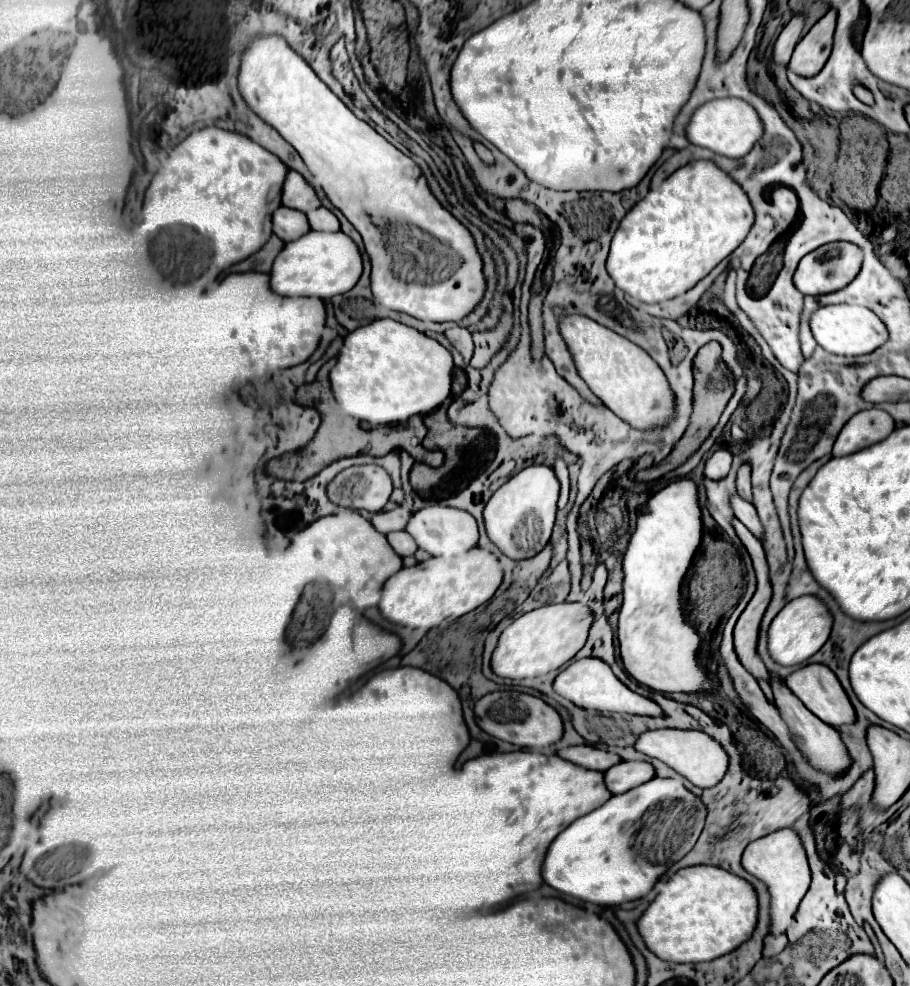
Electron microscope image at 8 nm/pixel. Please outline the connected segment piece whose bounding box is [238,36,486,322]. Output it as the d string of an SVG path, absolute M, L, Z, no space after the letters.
M258 36L254 38L246 52L242 54L242 66L240 66L240 76L238 76L238 86L240 86L240 92L244 96L244 100L250 104L250 108L262 118L266 120L270 126L274 126L282 136L284 140L288 140L296 150L298 154L302 156L302 160L306 162L306 166L310 168L310 172L318 178L320 186L324 188L326 196L330 198L330 202L354 224L354 228L362 234L364 238L364 246L366 246L366 252L368 256L372 258L372 292L374 292L374 302L378 302L380 306L386 306L386 308L392 308L392 310L398 310L398 312L406 312L418 320L424 320L424 322L460 322L462 318L466 318L484 298L484 292L486 292L486 278L484 278L484 262L482 262L482 256L476 248L476 242L474 242L474 236L470 234L470 230L466 226L462 226L462 222L458 218L454 218L438 200L436 196L430 192L430 186L428 186L428 180L424 176L424 172L420 170L420 166L406 154L402 154L396 146L392 146L384 136L380 136L368 122L356 118L352 114L352 110L314 74L314 70L292 50L288 48L288 44L280 38L280 36Z

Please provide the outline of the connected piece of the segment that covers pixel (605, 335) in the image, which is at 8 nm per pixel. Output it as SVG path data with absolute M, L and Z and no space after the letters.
M564 316L560 320L560 330L574 356L580 376L620 420L628 422L636 430L664 428L670 424L676 412L676 396L662 368L658 368L648 352L584 316Z

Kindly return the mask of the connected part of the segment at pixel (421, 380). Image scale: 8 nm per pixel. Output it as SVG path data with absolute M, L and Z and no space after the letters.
M382 318L346 336L338 362L330 372L330 380L334 396L346 414L358 420L366 420L372 426L382 426L392 422L406 422L410 416L428 414L434 408L438 408L450 396L452 370L454 370L452 352L444 348L438 340L396 320Z

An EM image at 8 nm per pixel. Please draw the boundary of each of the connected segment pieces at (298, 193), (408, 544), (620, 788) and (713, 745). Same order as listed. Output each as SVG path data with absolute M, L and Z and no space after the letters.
M296 170L288 172L288 176L286 176L282 204L288 208L294 208L294 210L300 210L300 212L310 212L310 210L316 210L322 206L314 188Z
M390 532L388 534L388 542L392 544L392 548L400 554L400 556L412 556L418 548L416 542L412 540L412 536L408 536L408 532Z
M620 762L604 772L606 786L614 794L628 792L656 776L656 770L650 762Z
M678 728L648 730L636 740L634 746L638 752L644 752L652 758L666 762L670 768L674 768L678 774L688 778L698 788L716 786L724 778L730 766L730 756L720 746L720 742L702 730L678 730Z

